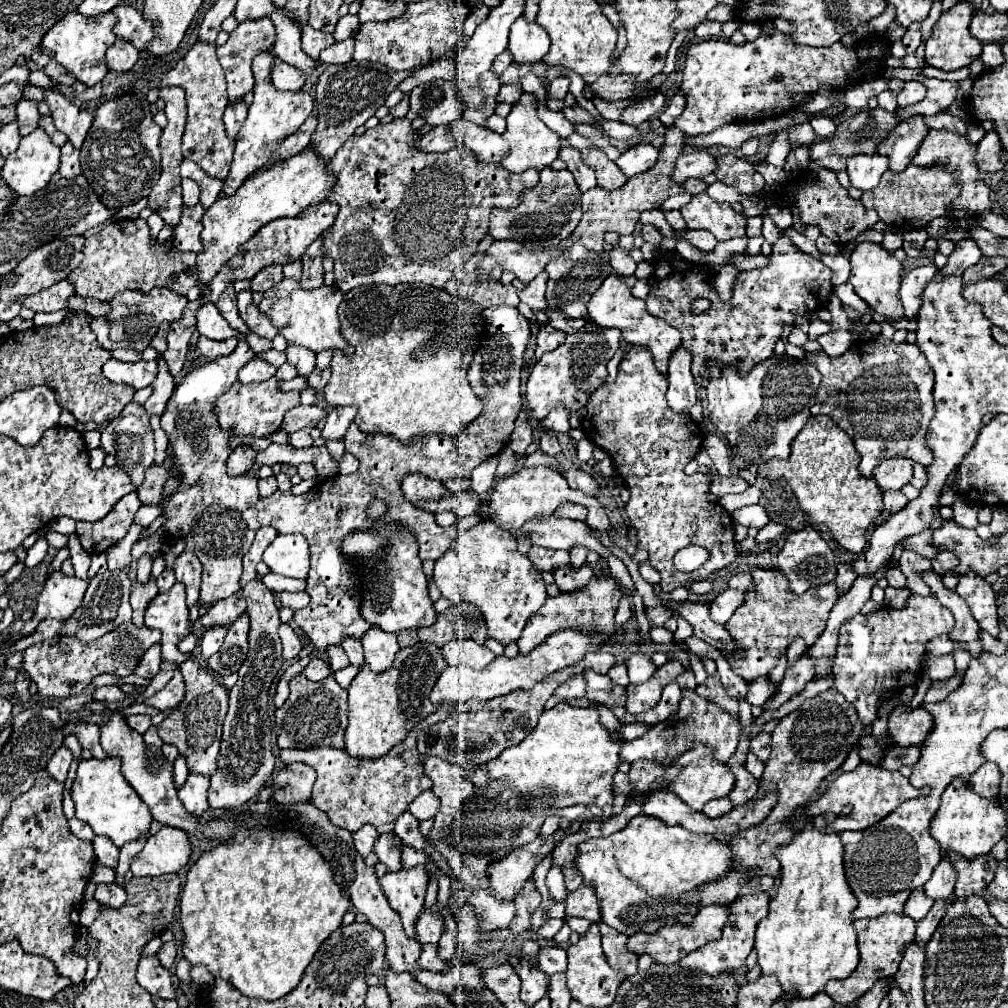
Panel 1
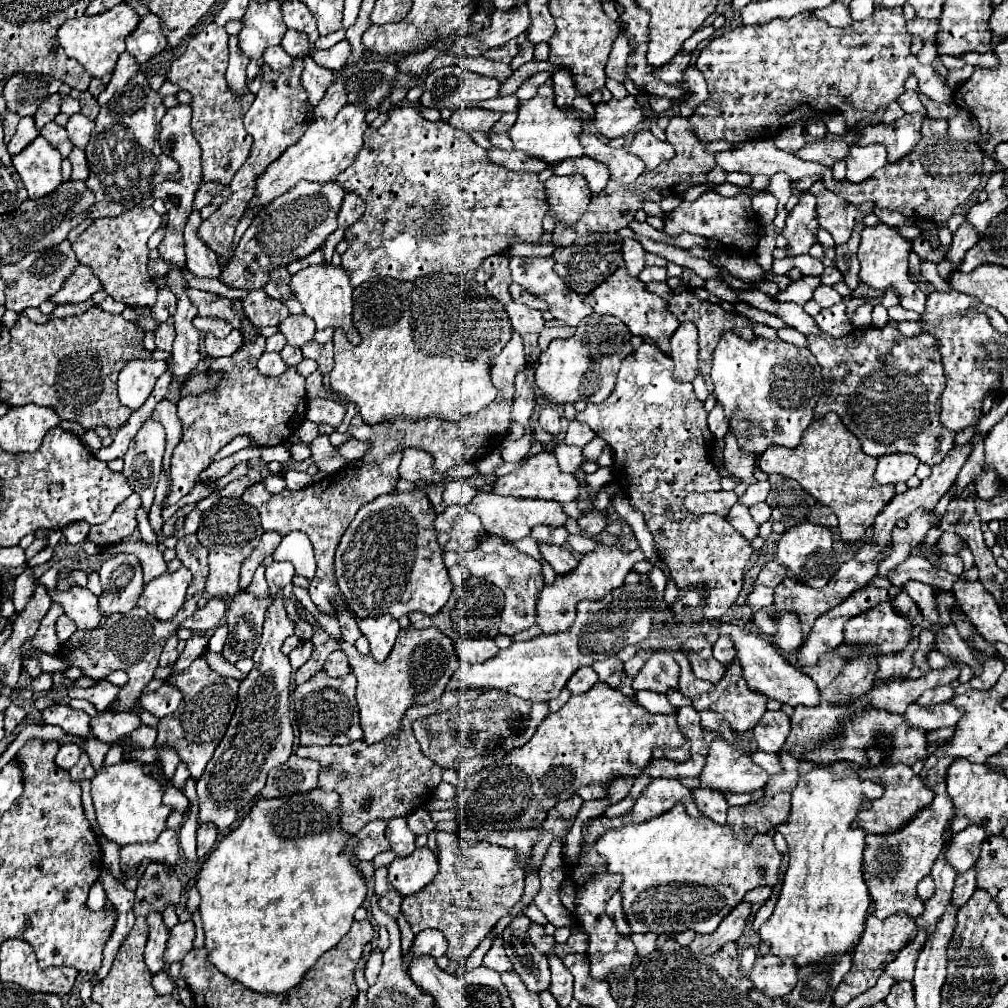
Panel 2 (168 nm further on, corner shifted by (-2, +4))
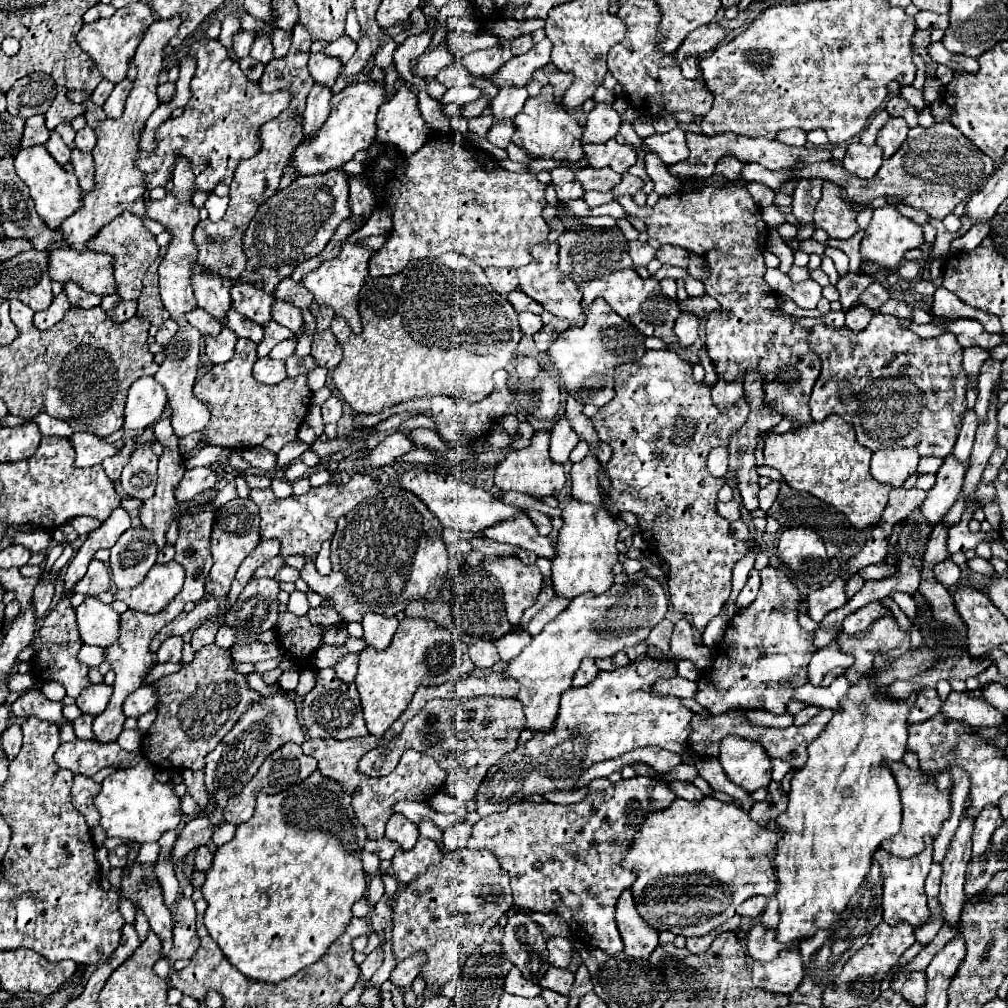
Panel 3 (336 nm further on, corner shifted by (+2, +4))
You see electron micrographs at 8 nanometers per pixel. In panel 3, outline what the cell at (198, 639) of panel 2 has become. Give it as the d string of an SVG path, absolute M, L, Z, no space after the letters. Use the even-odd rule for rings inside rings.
M206 621L206 623L202 623L198 629L194 629L194 631L192 631L192 641L190 641L192 649L198 651L198 649L214 643L214 637L216 637L218 627L220 627L218 621Z

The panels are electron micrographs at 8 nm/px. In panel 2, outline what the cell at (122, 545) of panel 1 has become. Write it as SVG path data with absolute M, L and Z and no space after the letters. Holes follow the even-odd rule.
M148 419L124 455L124 477L134 493L142 497L144 509L152 507L154 489L162 473L166 433L158 421Z

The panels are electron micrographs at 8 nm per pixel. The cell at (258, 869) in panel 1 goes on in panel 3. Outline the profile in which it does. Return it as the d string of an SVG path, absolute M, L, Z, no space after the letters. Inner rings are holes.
M314 771L302 783L292 785L290 789L286 789L278 795L260 793L256 797L256 809L254 809L252 819L238 825L238 831L230 843L218 847L218 851L214 853L214 859L212 859L212 867L206 871L206 883L202 885L202 895L208 903L208 909L204 913L204 925L210 933L210 937L218 943L218 947L228 957L228 961L232 965L236 965L248 979L256 979L256 981L264 981L264 983L280 983L280 981L296 975L304 967L316 963L328 951L328 947L342 935L342 931L348 927L348 923L352 919L352 905L358 899L362 899L366 893L366 873L364 873L362 861L360 861L364 841L366 841L366 829L354 817L354 811L350 807L350 795L346 791L342 791L342 787L336 781L322 777L318 771Z

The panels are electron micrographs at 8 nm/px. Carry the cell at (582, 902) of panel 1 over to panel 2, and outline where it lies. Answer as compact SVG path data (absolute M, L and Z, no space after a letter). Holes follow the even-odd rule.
M616 893L616 895L608 901L606 911L608 911L608 915L614 919L614 925L616 925L616 929L618 929L622 935L632 935L630 925L628 925L626 917L624 917L624 909L622 909L622 895L620 895L620 893Z

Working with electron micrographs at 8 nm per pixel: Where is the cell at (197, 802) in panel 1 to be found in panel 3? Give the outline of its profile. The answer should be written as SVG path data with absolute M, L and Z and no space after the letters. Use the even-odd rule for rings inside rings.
M202 845L202 847L196 849L194 865L196 865L196 869L200 869L200 871L206 871L206 869L212 865L212 851L210 851L206 845Z

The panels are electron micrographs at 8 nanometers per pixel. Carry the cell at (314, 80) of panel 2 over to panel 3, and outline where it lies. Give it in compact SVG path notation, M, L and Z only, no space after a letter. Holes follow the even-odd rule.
M320 83L312 85L304 111L304 137L310 137L326 121L326 115L330 113L330 97L330 87L322 87Z

